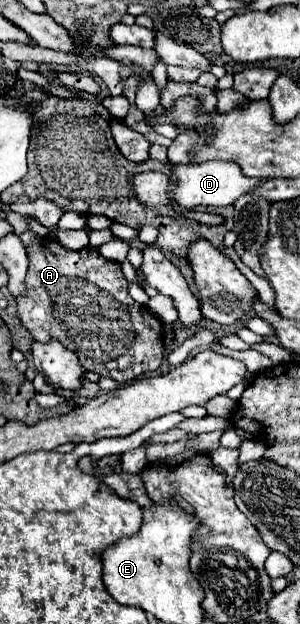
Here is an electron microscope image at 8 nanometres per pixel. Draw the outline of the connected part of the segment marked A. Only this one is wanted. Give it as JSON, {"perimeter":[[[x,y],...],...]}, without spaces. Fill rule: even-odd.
{"perimeter":[[[39,238],[27,246],[27,254],[27,294],[17,300],[17,316],[37,342],[59,340],[67,350],[77,354],[81,366],[87,372],[97,372],[99,376],[113,378],[119,384],[127,384],[141,374],[149,374],[161,368],[165,350],[161,332],[163,322],[129,296],[121,264],[105,260],[97,250],[67,250],[55,238]]]}

